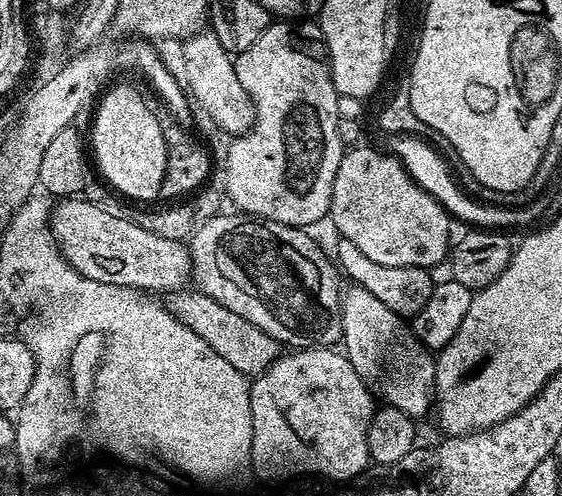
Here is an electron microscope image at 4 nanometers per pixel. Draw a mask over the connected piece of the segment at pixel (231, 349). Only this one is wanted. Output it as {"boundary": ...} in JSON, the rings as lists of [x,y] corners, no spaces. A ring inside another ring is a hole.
{"boundary":[[[179,289],[176,292],[167,292],[164,296],[166,309],[174,315],[192,334],[197,334],[199,338],[204,338],[220,358],[225,358],[235,370],[240,370],[248,378],[253,378],[264,374],[272,362],[276,362],[280,355],[280,345],[276,338],[264,334],[260,326],[252,326],[252,322],[244,322],[240,314],[235,314],[228,310],[228,306],[220,306],[208,294],[197,290]]]}

